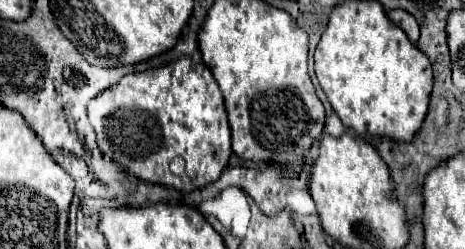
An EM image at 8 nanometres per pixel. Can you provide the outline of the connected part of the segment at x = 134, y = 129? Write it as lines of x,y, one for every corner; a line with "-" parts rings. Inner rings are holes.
184,55
156,69
148,69
144,73
126,75
114,87
108,87
88,103
88,119
96,131
96,143
100,151
114,163
120,163
138,181
166,185
180,191
200,189
220,177
232,155
230,129
218,83
210,69
206,69
204,63
196,63
190,55
-
174,157
182,157
186,161
184,175
176,177
170,171

